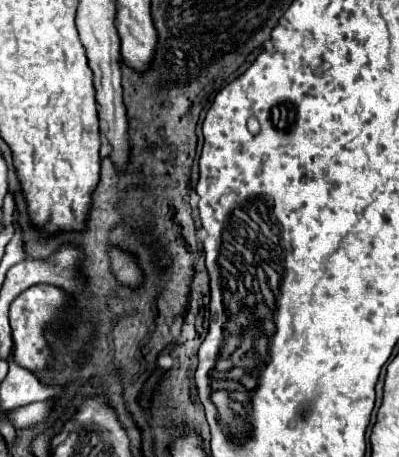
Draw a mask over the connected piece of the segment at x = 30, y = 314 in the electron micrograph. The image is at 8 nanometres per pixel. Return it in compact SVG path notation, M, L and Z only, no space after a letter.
M36 284L32 288L28 288L26 292L22 292L10 306L10 326L12 326L12 338L16 344L16 352L14 352L14 360L34 372L34 370L42 370L48 366L50 362L50 348L44 340L44 328L56 320L60 316L60 312L64 310L64 304L68 302L66 294L52 286L52 284Z

